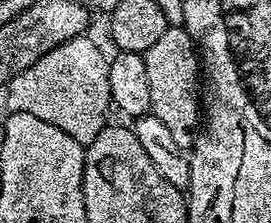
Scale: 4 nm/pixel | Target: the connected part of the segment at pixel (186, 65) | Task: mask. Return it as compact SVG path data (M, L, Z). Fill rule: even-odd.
M168 25L165 32L161 32L161 37L157 39L157 44L153 44L153 48L143 51L143 59L145 60L146 75L149 76L149 100L151 101L150 113L157 116L157 120L161 120L161 124L165 124L165 128L169 128L169 133L173 135L173 140L177 140L177 144L181 147L187 148L194 143L197 131L201 126L201 102L199 106L199 78L201 82L201 55L195 45L194 40L189 36L189 32L184 30L182 25L173 26Z

